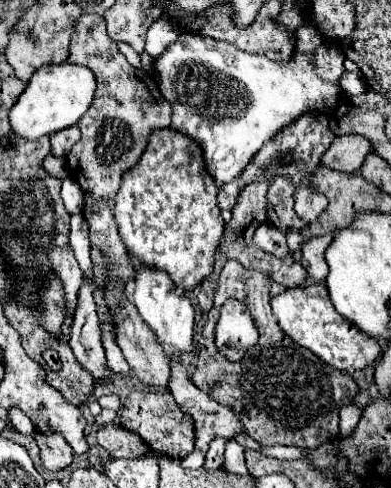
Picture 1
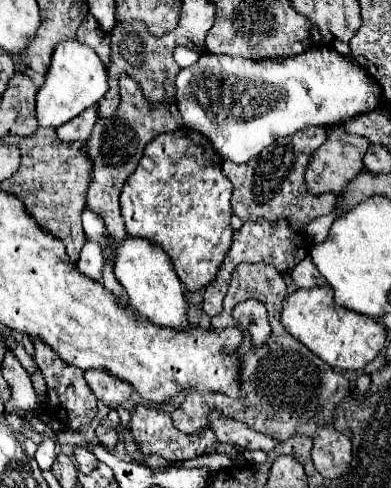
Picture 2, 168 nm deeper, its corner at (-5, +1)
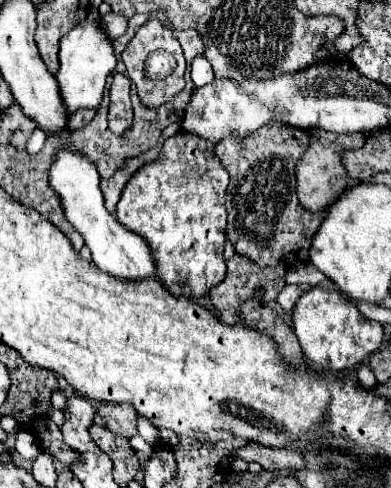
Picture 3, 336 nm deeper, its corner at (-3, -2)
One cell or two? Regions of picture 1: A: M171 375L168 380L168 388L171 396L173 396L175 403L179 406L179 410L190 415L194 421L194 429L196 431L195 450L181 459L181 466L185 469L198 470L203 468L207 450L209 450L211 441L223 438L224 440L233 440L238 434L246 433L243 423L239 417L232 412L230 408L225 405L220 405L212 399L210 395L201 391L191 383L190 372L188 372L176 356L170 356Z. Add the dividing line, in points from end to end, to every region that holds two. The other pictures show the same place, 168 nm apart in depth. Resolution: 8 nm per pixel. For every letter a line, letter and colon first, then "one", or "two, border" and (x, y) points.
A: one

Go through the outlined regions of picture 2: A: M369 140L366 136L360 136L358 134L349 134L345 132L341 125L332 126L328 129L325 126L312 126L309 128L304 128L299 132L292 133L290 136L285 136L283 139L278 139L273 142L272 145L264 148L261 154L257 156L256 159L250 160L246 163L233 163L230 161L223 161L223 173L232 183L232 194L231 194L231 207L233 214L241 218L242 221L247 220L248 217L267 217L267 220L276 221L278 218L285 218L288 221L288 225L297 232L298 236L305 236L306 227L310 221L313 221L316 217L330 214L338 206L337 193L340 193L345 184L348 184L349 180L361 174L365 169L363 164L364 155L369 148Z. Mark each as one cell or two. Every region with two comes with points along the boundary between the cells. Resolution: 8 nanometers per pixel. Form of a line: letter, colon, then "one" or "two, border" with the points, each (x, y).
A: two, border (327, 129), (325, 141), (307, 163), (304, 181), (313, 192), (336, 193)

